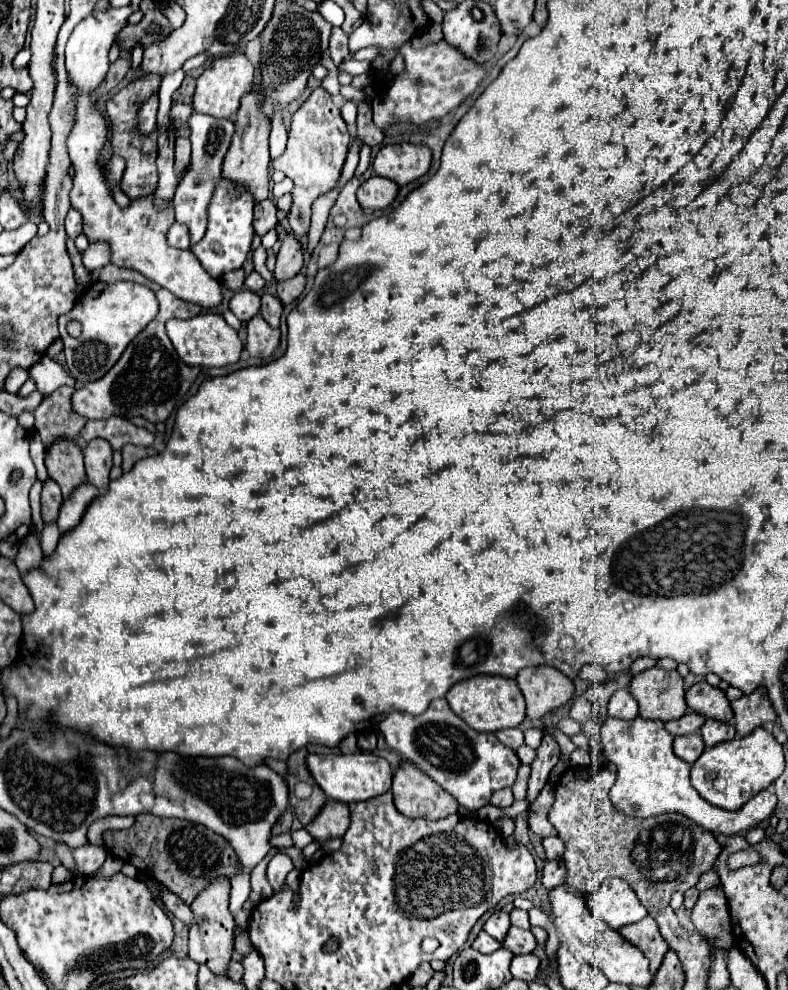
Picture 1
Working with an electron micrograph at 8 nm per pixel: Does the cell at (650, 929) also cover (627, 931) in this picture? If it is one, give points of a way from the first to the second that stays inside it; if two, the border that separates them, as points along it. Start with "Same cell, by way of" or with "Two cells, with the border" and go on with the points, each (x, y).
Same cell, by way of (638, 932)

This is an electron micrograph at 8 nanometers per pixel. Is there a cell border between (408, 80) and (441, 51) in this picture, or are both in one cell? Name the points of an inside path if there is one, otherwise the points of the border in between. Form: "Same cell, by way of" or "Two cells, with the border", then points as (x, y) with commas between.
Same cell, by way of (413, 75), (425, 70)

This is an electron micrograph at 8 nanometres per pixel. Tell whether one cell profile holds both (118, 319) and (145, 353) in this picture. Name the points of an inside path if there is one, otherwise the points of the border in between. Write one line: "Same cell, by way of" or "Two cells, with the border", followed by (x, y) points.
Two cells, with the border (134, 340), (154, 320), (159, 312), (159, 302), (155, 293)

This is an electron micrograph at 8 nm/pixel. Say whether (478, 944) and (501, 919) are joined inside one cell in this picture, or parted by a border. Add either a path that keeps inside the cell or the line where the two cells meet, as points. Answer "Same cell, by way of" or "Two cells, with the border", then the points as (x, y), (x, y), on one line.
Two cells, with the border (484, 929), (485, 933), (488, 933), (490, 936), (492, 936), (492, 938), (495, 938), (498, 942), (503, 943)

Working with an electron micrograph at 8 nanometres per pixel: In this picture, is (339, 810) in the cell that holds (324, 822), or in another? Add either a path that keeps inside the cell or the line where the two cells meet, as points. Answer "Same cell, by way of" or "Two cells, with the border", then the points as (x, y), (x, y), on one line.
Same cell, by way of (329, 814)

